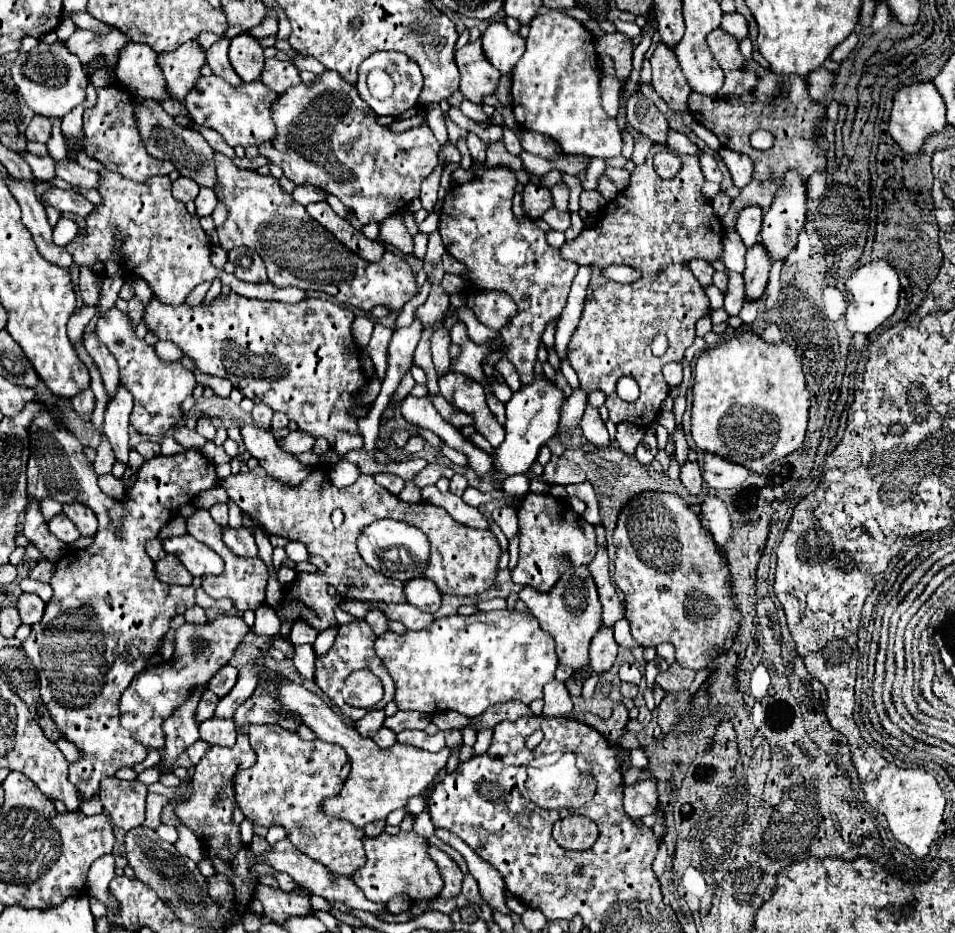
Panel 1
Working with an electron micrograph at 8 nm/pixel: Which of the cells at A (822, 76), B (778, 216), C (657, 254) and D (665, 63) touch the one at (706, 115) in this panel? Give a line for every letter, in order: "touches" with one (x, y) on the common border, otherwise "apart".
A: touches (811, 96)
B: touches (783, 183)
C: touches (721, 224)
D: touches (688, 101)

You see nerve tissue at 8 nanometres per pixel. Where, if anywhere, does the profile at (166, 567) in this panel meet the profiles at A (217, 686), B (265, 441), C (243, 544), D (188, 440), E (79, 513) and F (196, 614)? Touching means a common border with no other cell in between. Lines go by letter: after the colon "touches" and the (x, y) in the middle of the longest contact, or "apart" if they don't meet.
A: apart
B: apart
C: apart
D: apart
E: apart
F: apart

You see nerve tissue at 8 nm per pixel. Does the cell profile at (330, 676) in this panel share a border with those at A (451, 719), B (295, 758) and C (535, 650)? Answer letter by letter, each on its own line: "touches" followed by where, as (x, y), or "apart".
A: apart
B: apart
C: touches (385, 668)

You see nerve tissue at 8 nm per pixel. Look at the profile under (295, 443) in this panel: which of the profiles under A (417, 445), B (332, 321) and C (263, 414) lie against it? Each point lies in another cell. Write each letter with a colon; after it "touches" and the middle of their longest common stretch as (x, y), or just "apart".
A: apart
B: touches (307, 432)
C: apart

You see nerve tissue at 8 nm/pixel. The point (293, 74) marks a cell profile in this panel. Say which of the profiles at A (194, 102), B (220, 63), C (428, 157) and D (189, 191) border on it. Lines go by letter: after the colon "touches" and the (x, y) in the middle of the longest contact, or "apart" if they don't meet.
A: touches (268, 86)
B: apart
C: touches (289, 87)
D: apart

